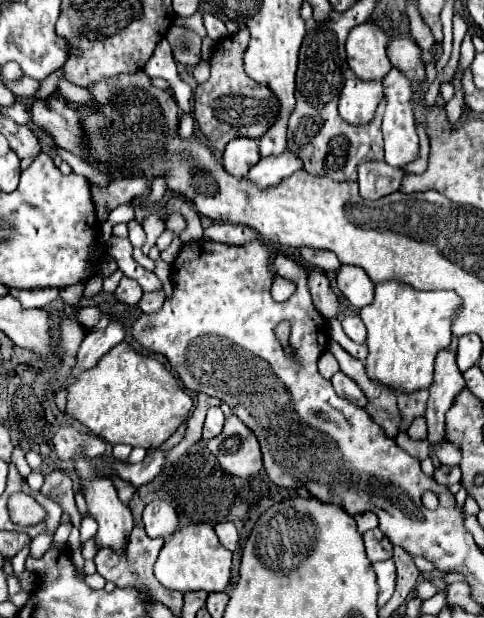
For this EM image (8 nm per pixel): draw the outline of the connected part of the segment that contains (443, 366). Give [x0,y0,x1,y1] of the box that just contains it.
[426,347,464,447]

